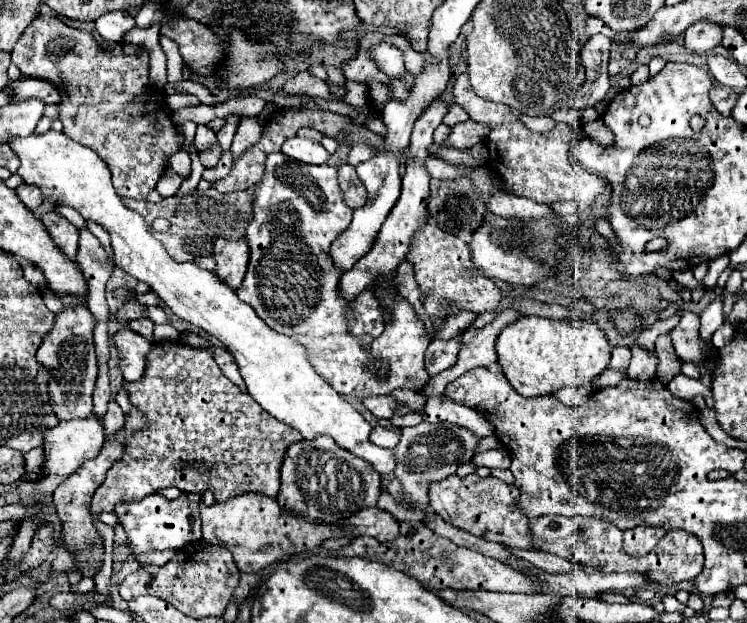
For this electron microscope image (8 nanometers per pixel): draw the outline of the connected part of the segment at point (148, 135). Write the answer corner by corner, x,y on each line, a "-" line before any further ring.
52,14
36,16
20,36
16,48
12,50
12,62
20,68
22,76
48,80
60,92
62,100
58,104
58,118
64,124
64,134
96,150
110,166
116,194
134,198
134,200
144,200
156,188
156,182
166,170
168,158
178,150
182,150
176,124
172,122
172,110
168,108
164,94
156,96
150,102
140,100
140,96
146,92
150,94
160,92
156,86
150,84
148,60
150,58
146,50
140,50
140,54
134,54
134,56
106,54
90,32
72,28

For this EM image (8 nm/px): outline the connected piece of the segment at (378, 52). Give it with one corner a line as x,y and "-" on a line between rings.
378,44
378,46
372,50
372,58
376,60
376,66
378,66
380,70
384,70
390,78
394,78
394,76
404,76
404,74
406,74
406,68
404,68
400,50
394,48
394,46
390,46
390,44

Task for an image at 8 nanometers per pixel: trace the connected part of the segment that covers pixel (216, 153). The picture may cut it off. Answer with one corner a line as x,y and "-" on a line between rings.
216,144
216,146
212,146
210,150
200,152
200,162
202,162
204,168
214,168
214,166
218,164
220,156
222,156
222,148
220,148
220,144

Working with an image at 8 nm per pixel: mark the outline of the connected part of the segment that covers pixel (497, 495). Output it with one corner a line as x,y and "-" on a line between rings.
454,474
444,478
442,482
432,482
428,496
432,510
444,522
510,548
532,548
532,532
528,528
528,518
520,512
520,490
516,486
508,486
494,476
480,478
478,474
470,474
466,478
460,478

